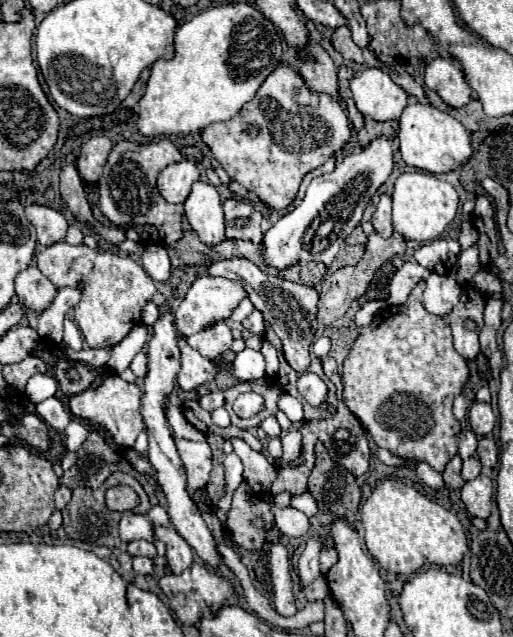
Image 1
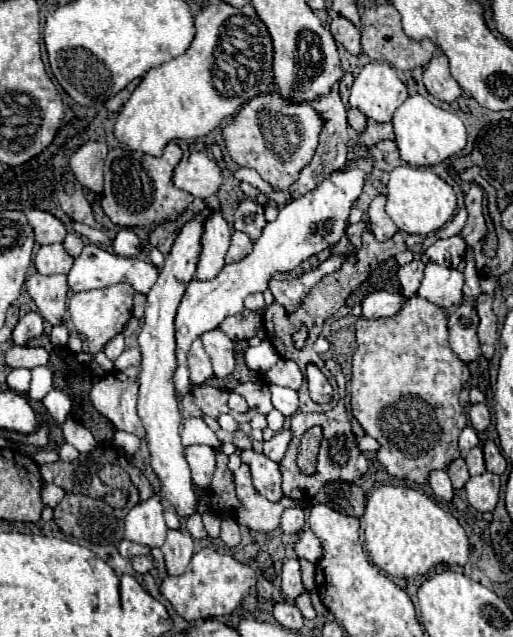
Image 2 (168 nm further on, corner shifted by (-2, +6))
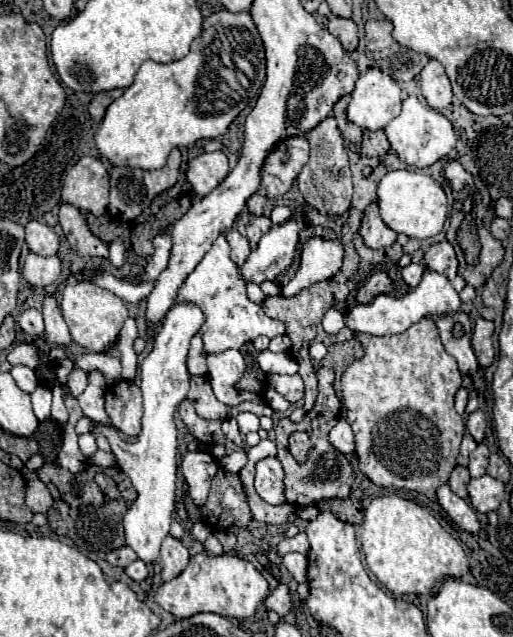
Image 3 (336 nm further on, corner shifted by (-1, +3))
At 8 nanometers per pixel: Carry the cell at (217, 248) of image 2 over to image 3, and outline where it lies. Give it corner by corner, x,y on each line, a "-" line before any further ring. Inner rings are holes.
219,235
217,241
211,245
207,255
195,267
195,271
185,279
183,287
177,293
177,303
197,303
207,321
201,327
201,337
207,353
219,353
225,349
239,349
243,343
253,341
259,335
277,337
285,333
281,321
269,319
261,305
255,305
245,295
245,283
237,275
237,265
229,259
229,243
225,235

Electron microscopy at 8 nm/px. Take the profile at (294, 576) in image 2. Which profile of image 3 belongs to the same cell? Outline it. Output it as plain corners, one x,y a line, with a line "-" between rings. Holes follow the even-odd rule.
279,583
279,587
275,591
269,593
269,597
265,599
267,609
277,611
279,615
287,615
291,611
291,591
287,583

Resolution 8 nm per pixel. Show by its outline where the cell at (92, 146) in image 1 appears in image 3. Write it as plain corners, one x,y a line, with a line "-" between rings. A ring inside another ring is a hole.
81,157
65,175
61,201
89,211
93,215
105,215
109,203
109,173
97,157

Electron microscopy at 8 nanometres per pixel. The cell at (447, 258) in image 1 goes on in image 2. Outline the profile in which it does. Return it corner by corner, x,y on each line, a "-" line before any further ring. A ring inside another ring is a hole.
452,236
446,240
436,240
428,250
426,256
440,264
440,266
448,266
448,268
456,268
466,252
466,242
462,242
460,236

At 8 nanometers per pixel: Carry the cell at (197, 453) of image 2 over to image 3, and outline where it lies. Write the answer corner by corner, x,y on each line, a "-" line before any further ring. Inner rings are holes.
189,451
183,455
181,473
189,485
189,495
197,505
203,505
207,501
209,485
217,469
217,459
207,451

